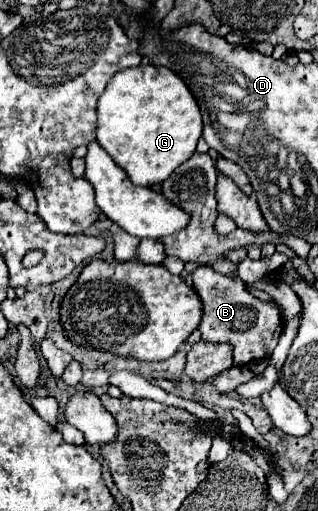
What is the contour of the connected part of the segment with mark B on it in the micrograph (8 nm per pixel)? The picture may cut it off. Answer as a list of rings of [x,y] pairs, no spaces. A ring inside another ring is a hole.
[[[198,267],[192,273],[192,285],[204,303],[204,317],[200,323],[204,341],[230,343],[234,347],[236,365],[248,365],[250,361],[272,357],[272,351],[284,329],[284,321],[272,303],[252,297],[242,281],[232,281],[208,267]]]

